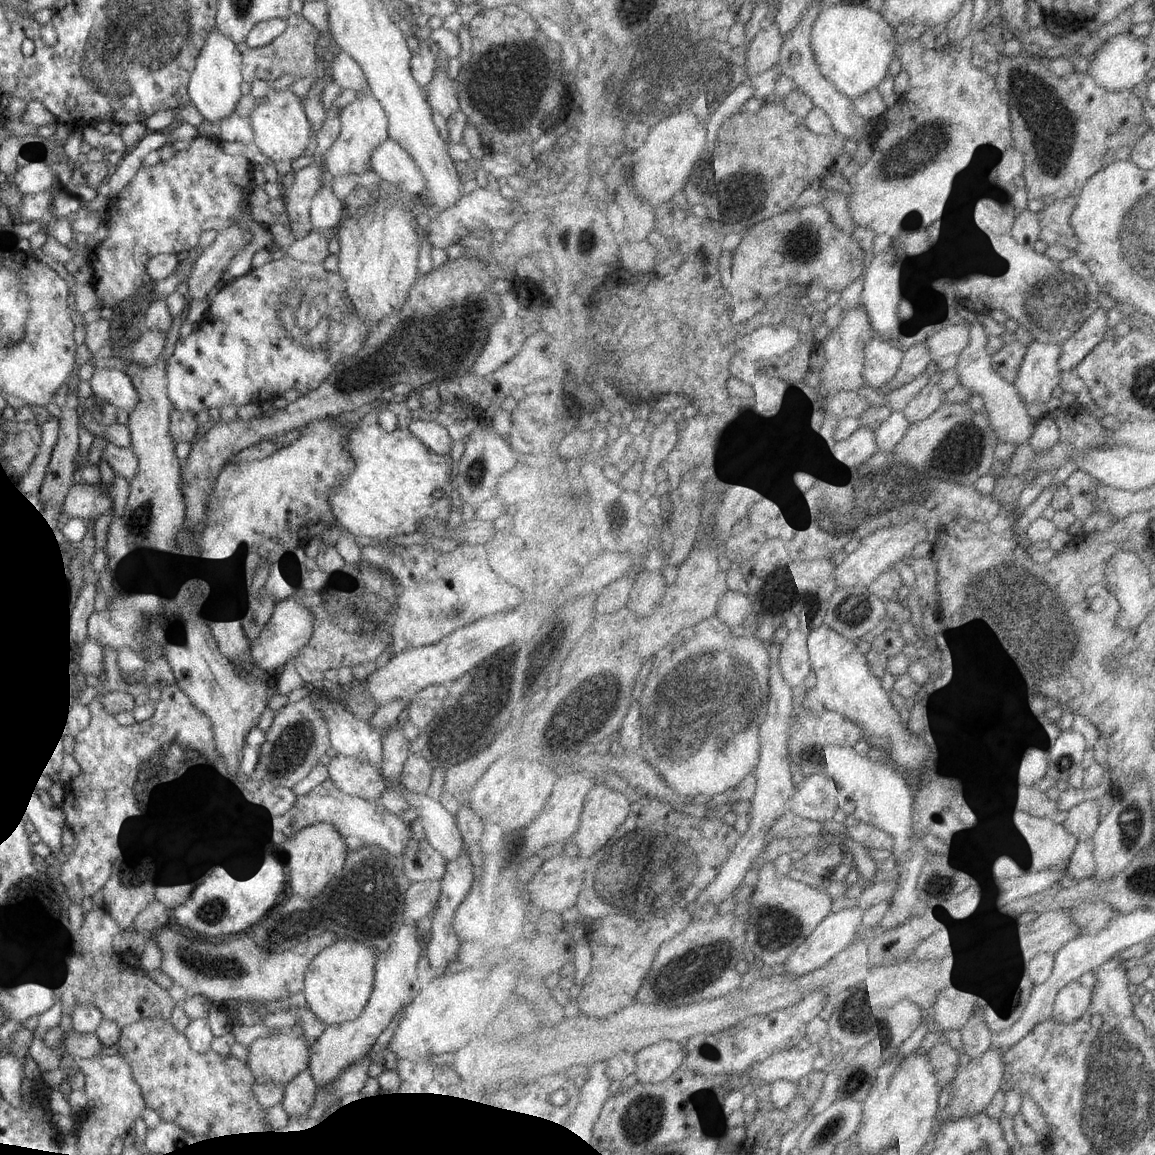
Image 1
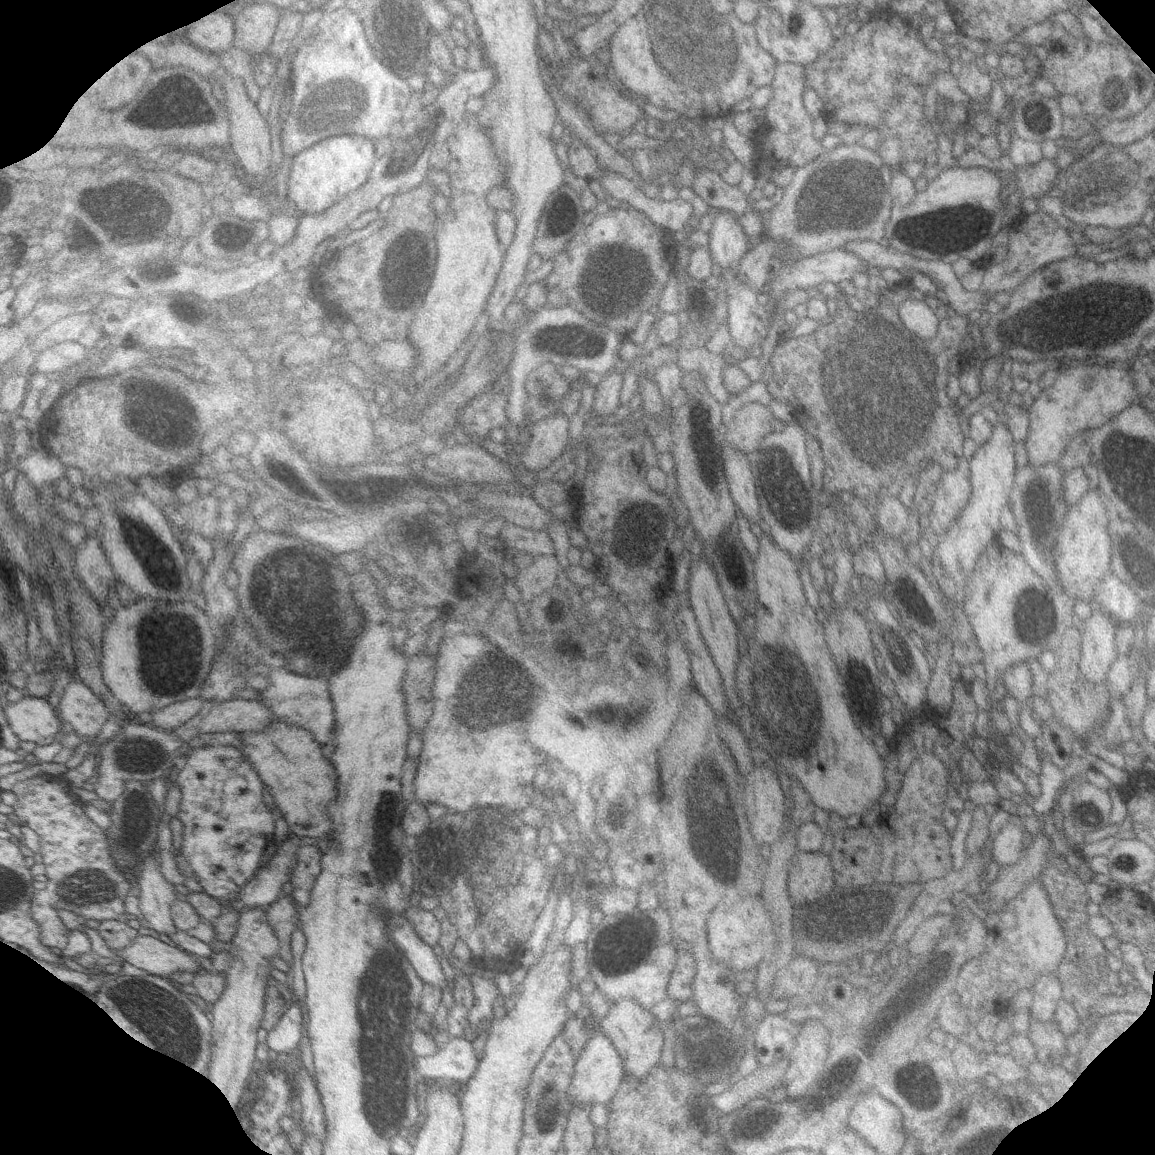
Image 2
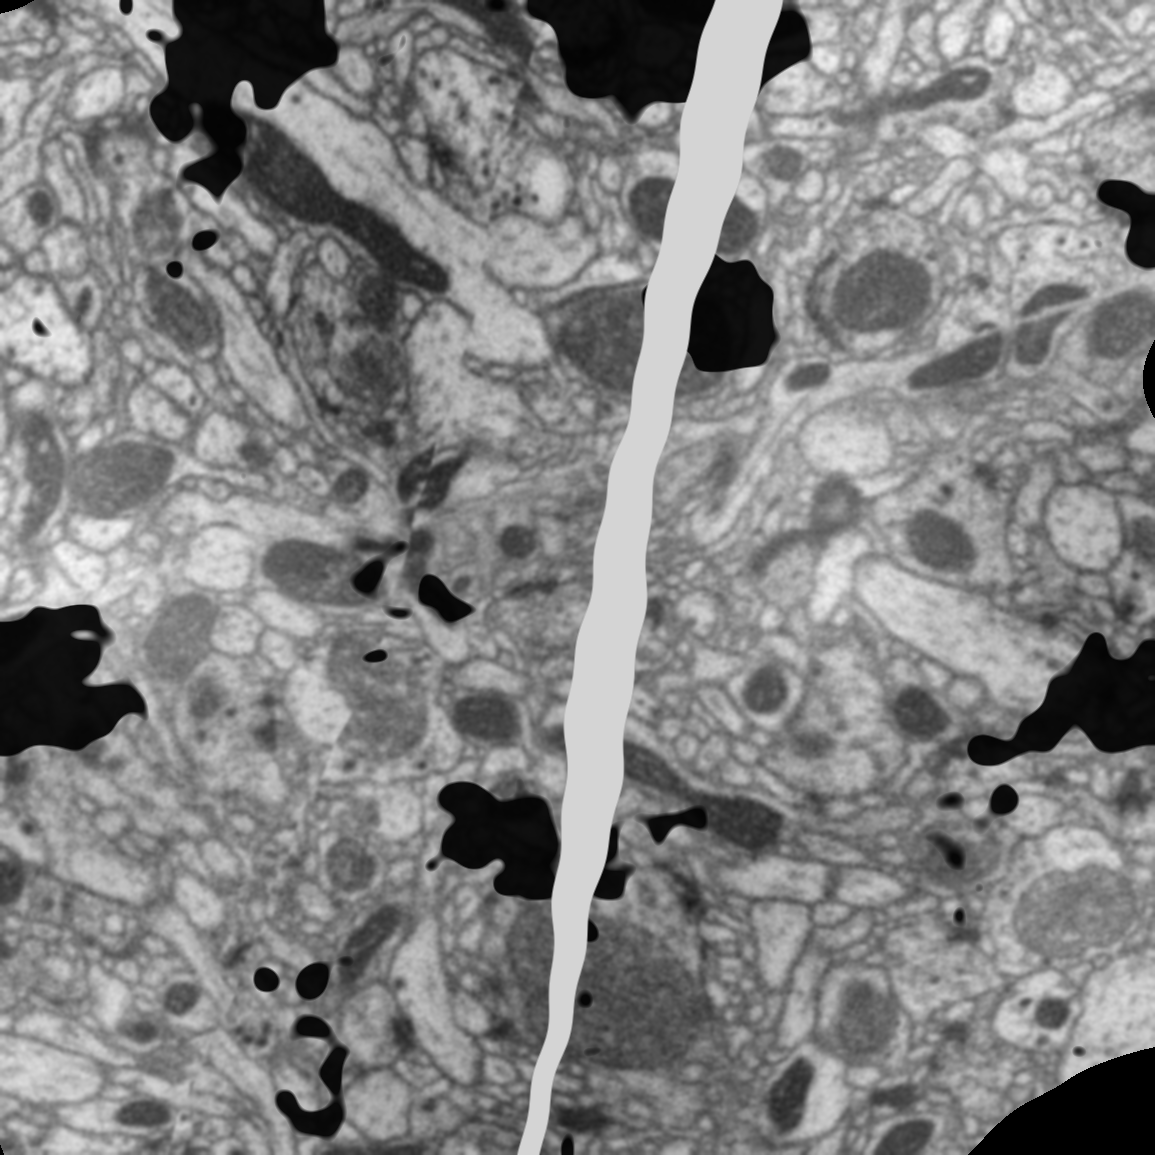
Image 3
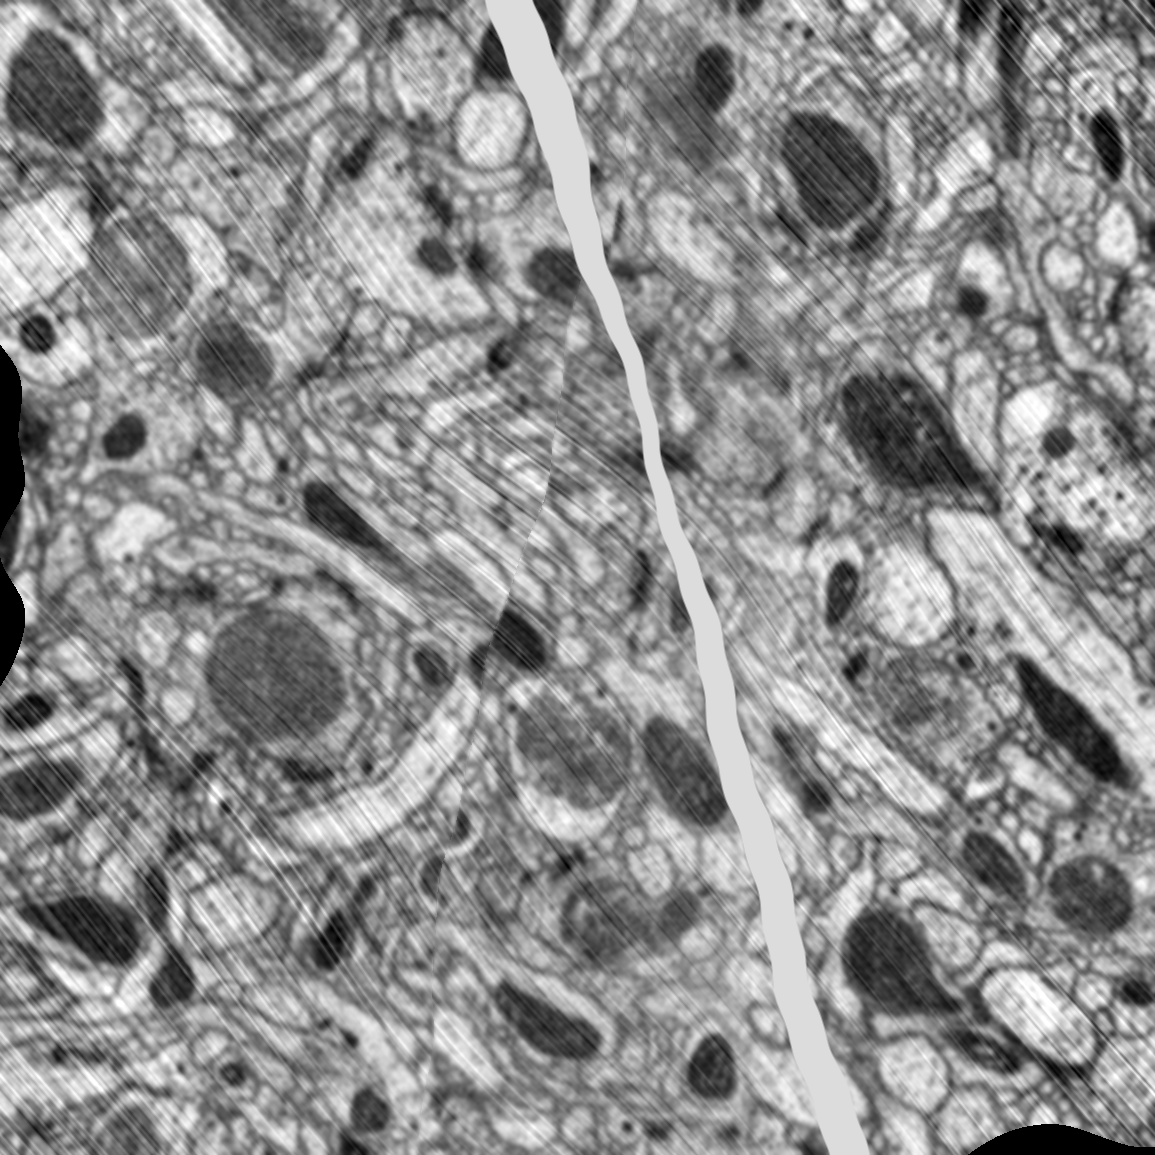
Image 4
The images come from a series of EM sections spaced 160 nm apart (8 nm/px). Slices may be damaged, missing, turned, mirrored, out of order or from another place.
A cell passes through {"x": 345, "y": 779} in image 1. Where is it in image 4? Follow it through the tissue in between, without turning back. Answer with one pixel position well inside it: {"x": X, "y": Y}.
{"x": 896, "y": 860}

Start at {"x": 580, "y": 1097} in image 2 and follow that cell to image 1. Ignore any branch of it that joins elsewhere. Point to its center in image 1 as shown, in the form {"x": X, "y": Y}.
{"x": 361, "y": 823}

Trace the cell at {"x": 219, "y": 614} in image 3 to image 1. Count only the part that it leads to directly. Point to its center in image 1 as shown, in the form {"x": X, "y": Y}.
{"x": 605, "y": 810}

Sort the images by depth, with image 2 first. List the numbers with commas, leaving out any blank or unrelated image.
2, 3, 4, 1

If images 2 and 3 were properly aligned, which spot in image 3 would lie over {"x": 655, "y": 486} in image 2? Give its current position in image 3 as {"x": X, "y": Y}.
{"x": 554, "y": 669}

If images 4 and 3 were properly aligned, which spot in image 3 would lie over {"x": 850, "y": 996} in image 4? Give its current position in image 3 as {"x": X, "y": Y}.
{"x": 78, "y": 522}

